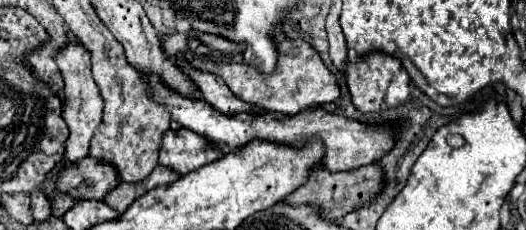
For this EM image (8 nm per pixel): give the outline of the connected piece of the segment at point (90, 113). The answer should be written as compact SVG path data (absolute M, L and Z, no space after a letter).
M68 42L68 46L58 52L56 64L58 64L62 78L64 78L64 84L66 84L64 86L64 100L62 100L62 118L66 120L68 128L70 128L70 136L66 140L64 162L76 162L76 160L88 156L90 138L102 120L102 98L100 98L98 86L90 74L90 54L82 44Z

